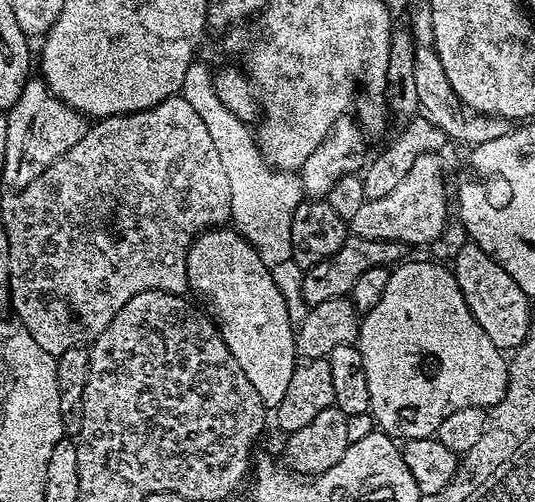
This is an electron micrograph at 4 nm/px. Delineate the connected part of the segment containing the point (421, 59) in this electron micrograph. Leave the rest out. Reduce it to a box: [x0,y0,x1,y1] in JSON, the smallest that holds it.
[414,46,514,145]

